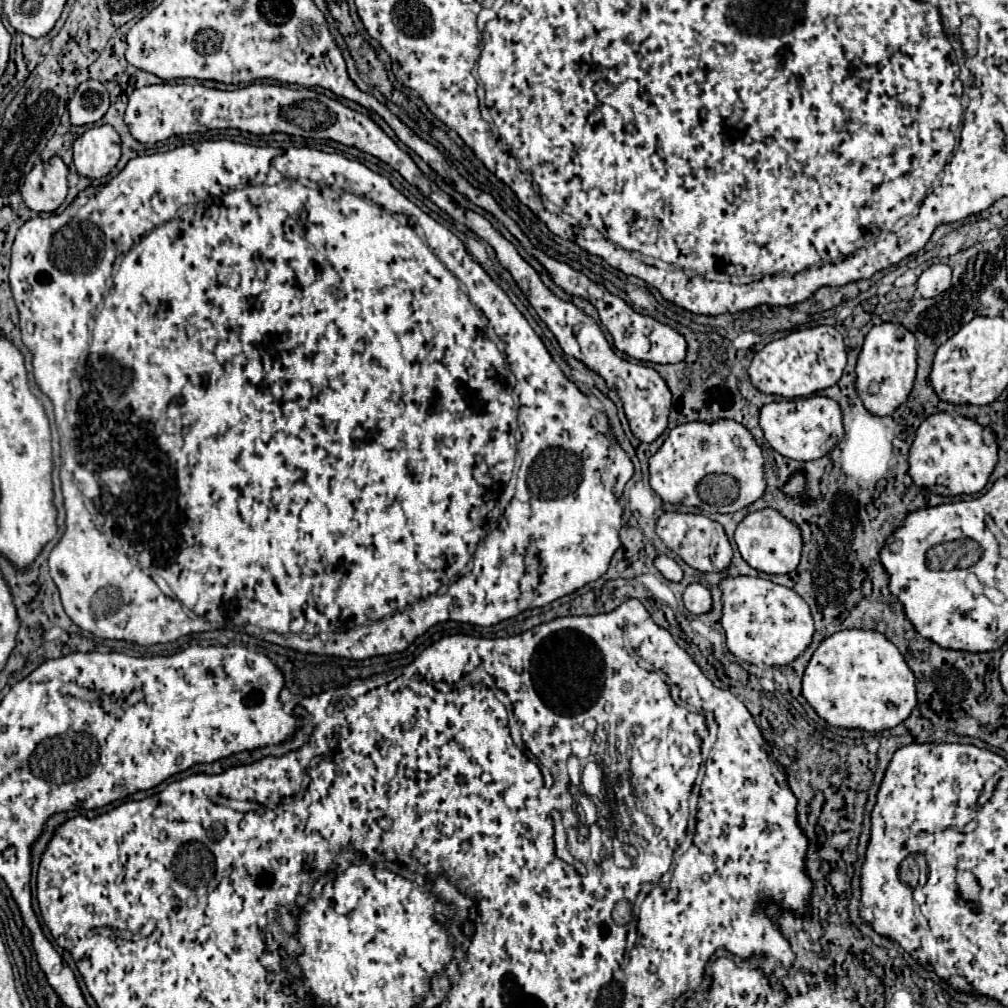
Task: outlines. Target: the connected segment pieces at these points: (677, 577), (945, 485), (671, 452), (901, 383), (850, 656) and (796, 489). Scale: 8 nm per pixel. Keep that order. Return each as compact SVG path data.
M659 555L659 557L655 559L655 567L657 567L657 569L661 571L661 575L663 575L665 579L669 579L669 581L675 581L675 583L683 581L683 569L681 569L671 557Z
M937 413L927 417L917 429L909 453L909 475L913 483L937 495L971 495L979 493L997 465L995 433L965 417Z
M693 421L685 425L677 425L661 449L649 459L651 487L653 491L669 503L683 503L689 507L699 507L707 513L731 513L749 507L753 501L763 497L767 479L765 479L765 457L761 447L757 445L751 431L737 421L713 421L711 425L703 421Z
M883 322L873 327L863 343L863 351L859 355L857 363L857 393L863 399L867 411L883 417L891 415L911 393L913 381L915 381L915 369L917 369L917 341L907 331L907 353L903 353L903 341L899 341L899 333L896 333L897 325Z
M847 629L827 637L813 653L803 675L803 697L829 725L885 731L903 723L917 705L915 673L883 633Z
M795 473L795 475L791 477L791 481L783 487L783 491L785 491L789 497L803 495L803 489L805 489L805 477L803 477L803 473Z

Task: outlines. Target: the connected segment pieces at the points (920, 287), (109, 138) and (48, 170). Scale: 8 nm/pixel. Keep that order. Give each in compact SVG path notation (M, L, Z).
M931 265L917 279L917 291L925 299L937 297L939 293L947 291L949 285L951 285L951 269L947 265Z
M111 125L85 131L73 145L73 163L79 175L101 179L121 159L121 139Z
M61 157L35 165L21 187L25 205L37 213L53 213L67 197L67 173Z

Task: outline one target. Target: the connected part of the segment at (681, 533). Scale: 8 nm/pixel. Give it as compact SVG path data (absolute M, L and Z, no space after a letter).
M665 511L657 519L657 535L675 555L679 555L689 567L697 571L711 573L711 571L726 569L730 565L733 551L731 551L731 544L725 531L717 521L711 521L705 515Z

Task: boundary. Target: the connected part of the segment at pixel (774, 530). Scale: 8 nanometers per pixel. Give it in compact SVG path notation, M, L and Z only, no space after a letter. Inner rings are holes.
M767 507L763 511L749 513L735 531L735 543L739 547L741 557L749 563L749 567L769 573L769 575L781 575L781 573L791 573L797 569L803 553L803 537L801 537L801 527L783 517L777 509Z

